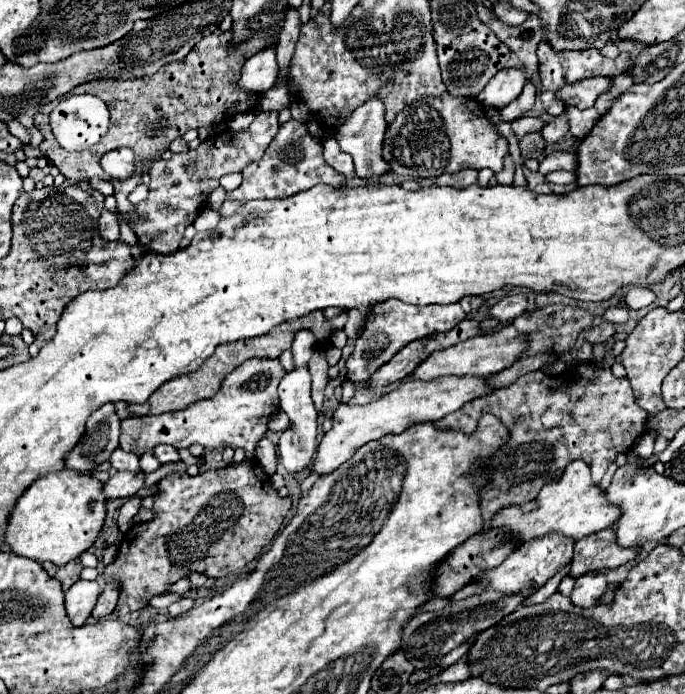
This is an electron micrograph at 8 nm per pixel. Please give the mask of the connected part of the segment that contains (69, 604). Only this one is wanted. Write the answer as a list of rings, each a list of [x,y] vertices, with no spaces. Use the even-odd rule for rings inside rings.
[[[76,581],[70,591],[66,591],[66,613],[74,627],[82,627],[90,617],[92,607],[100,595],[96,581]]]

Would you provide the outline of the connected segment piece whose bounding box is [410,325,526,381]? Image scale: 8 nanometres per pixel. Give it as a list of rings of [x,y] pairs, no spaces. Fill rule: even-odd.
[[[512,325],[502,327],[502,329],[496,329],[494,333],[484,335],[484,337],[482,337],[482,335],[470,337],[470,339],[466,339],[466,341],[462,341],[462,343],[452,345],[452,347],[434,351],[428,359],[424,359],[424,361],[414,369],[414,373],[410,375],[410,379],[432,381],[432,379],[442,377],[442,375],[488,377],[488,375],[492,375],[492,373],[498,373],[498,371],[510,367],[510,365],[516,361],[516,355],[522,353],[522,343],[524,343],[524,341],[526,341],[526,337],[520,335]]]

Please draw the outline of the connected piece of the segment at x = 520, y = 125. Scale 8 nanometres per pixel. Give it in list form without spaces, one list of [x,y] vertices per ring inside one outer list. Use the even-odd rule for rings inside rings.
[[[518,117],[518,119],[514,119],[510,125],[512,125],[514,135],[516,135],[518,141],[520,141],[520,139],[522,139],[524,135],[528,135],[528,133],[540,133],[546,123],[544,123],[540,117]]]

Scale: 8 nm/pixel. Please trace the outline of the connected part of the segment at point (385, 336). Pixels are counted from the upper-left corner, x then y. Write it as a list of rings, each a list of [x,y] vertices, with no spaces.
[[[390,299],[390,301],[378,303],[368,313],[368,317],[366,317],[366,325],[364,325],[362,335],[356,339],[354,353],[346,359],[346,369],[348,369],[346,377],[348,377],[348,381],[352,381],[352,383],[366,383],[380,365],[384,365],[394,353],[398,353],[410,341],[428,337],[432,333],[450,331],[464,317],[466,317],[466,313],[462,311],[460,303],[450,303],[450,305],[424,305],[424,307],[406,305],[404,301],[398,301],[398,299]]]

